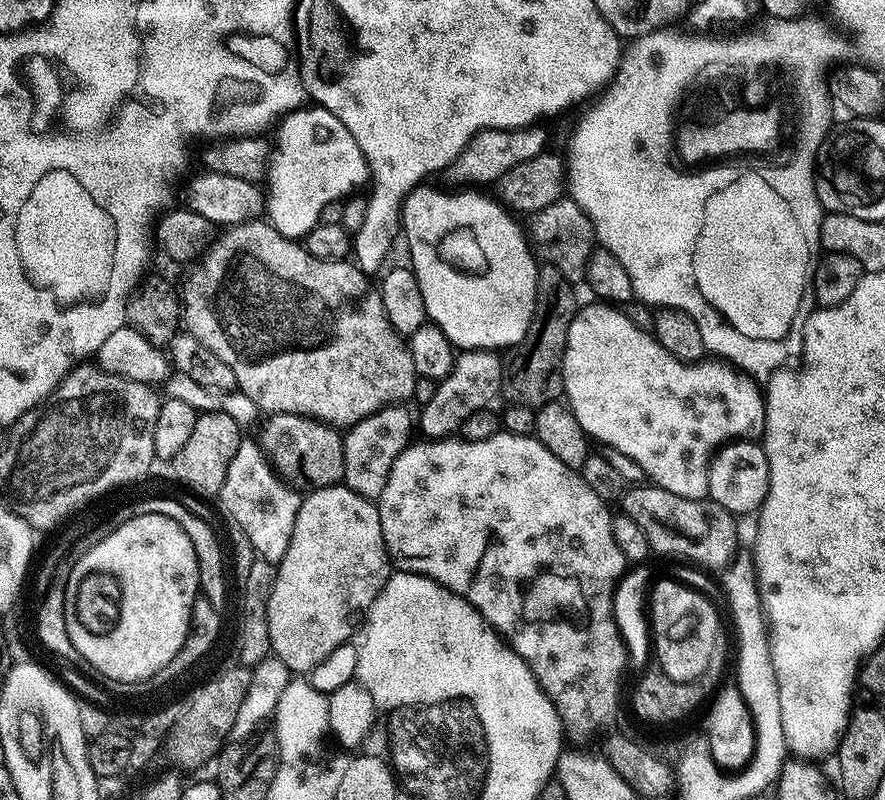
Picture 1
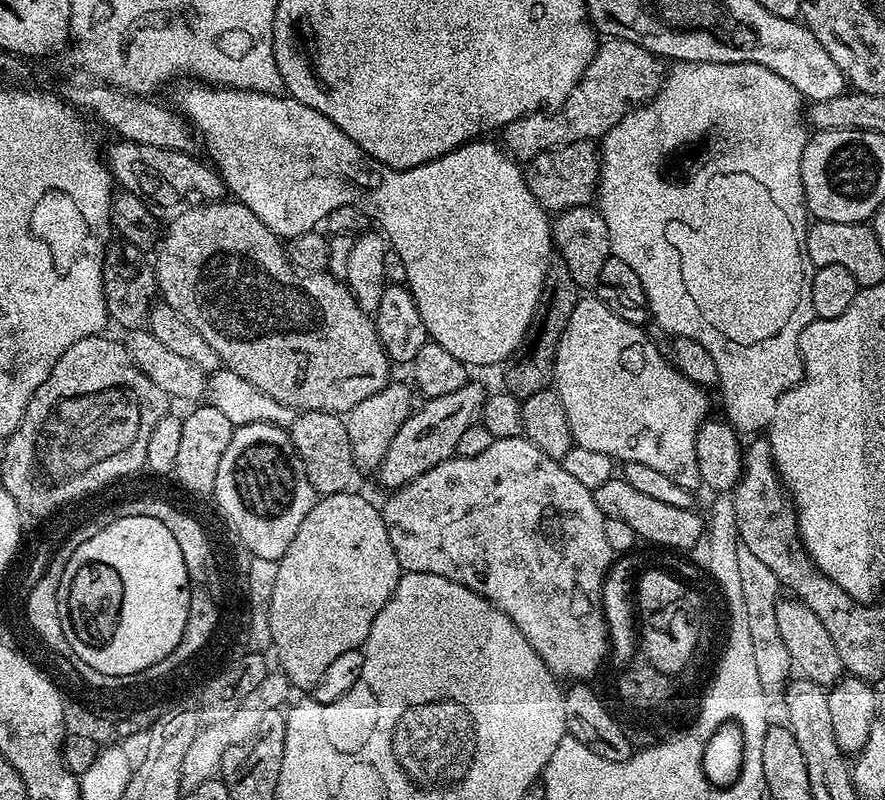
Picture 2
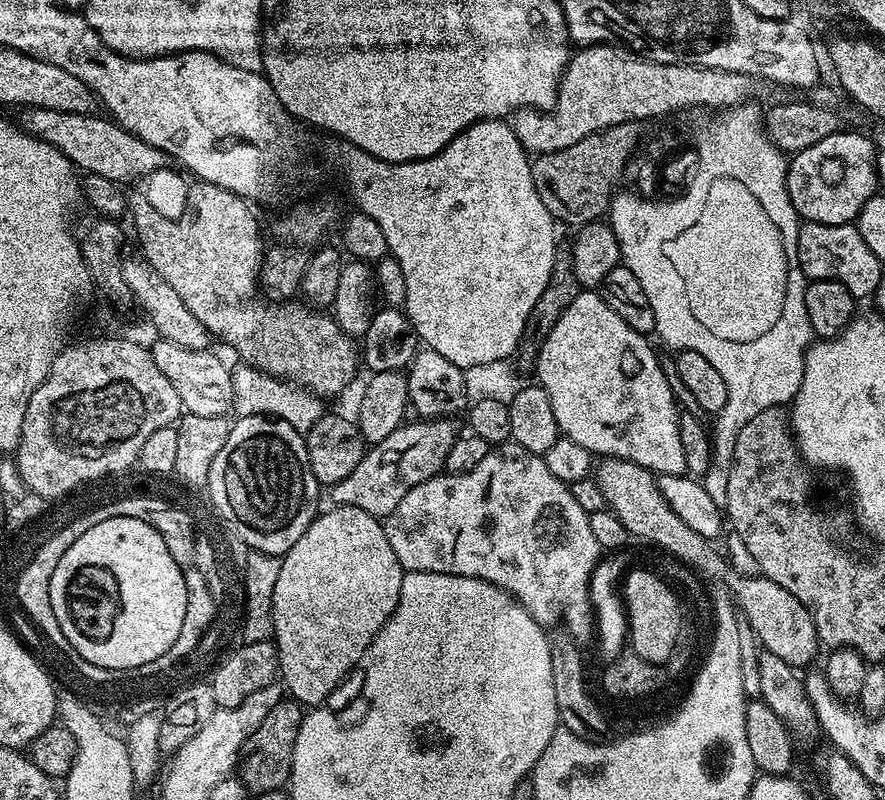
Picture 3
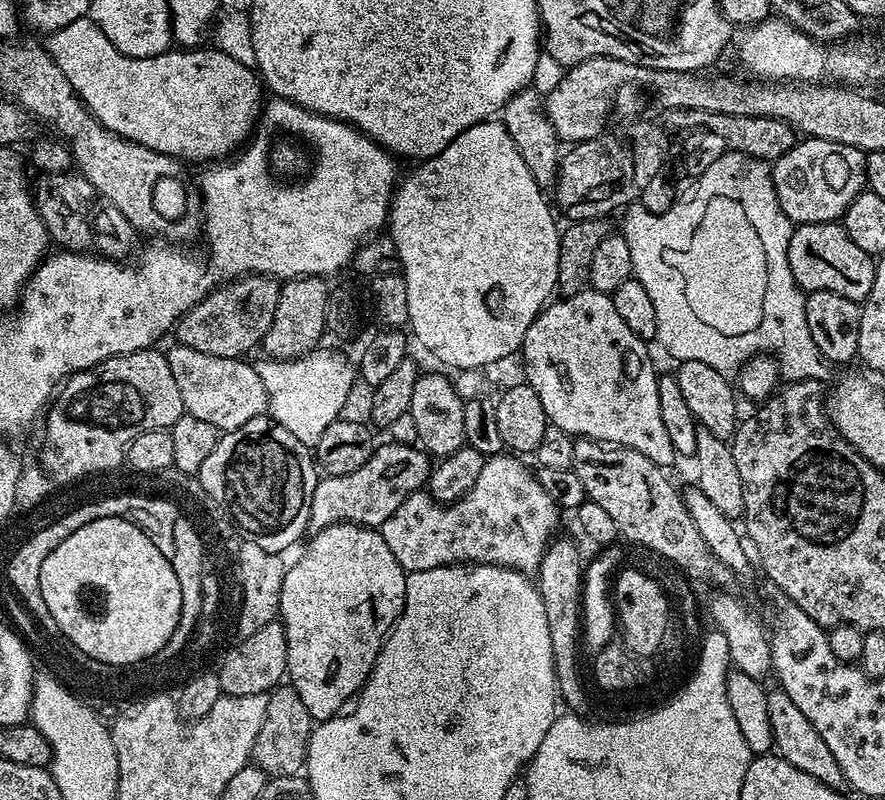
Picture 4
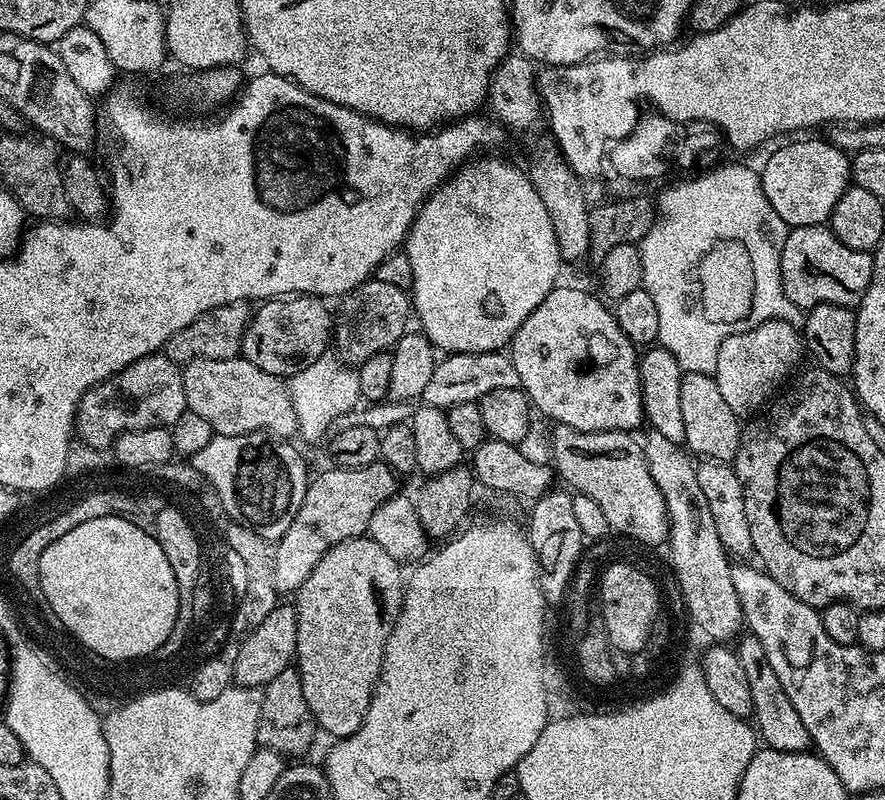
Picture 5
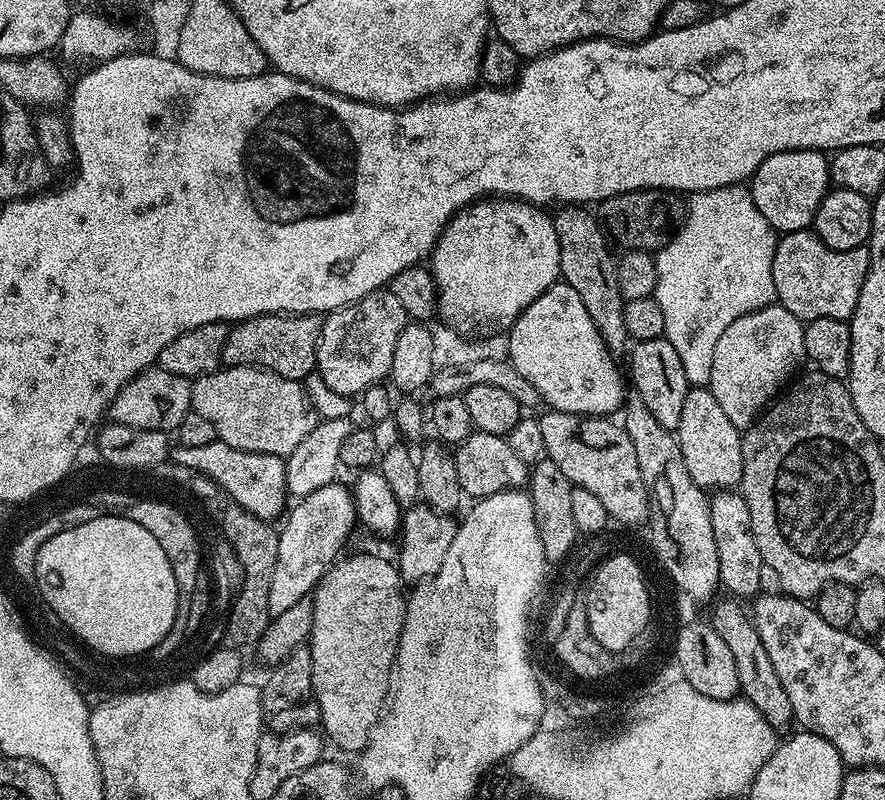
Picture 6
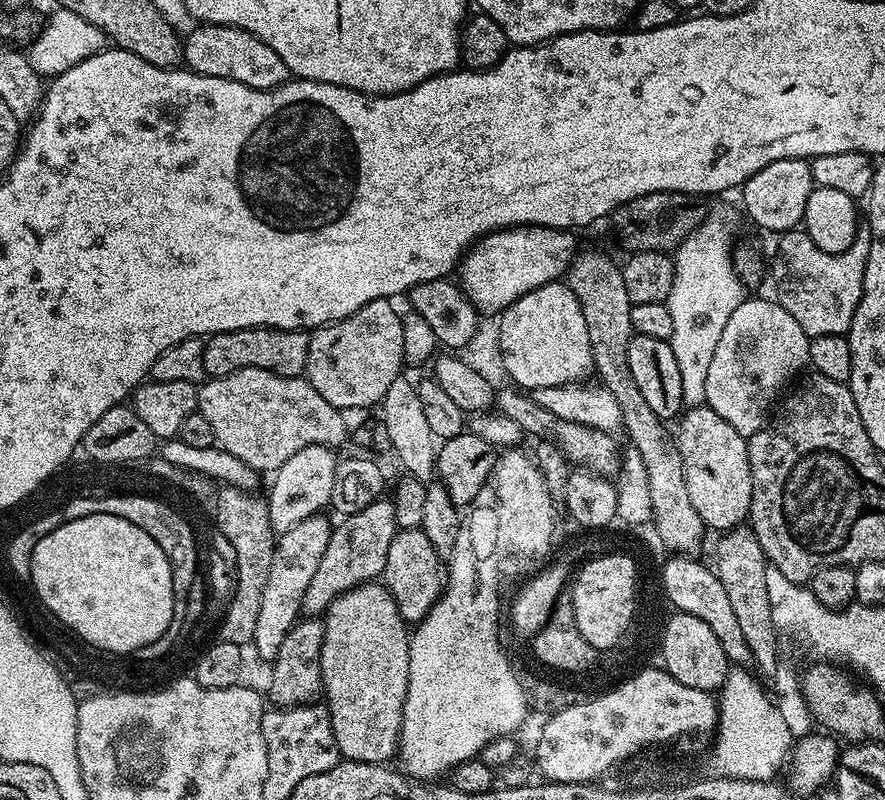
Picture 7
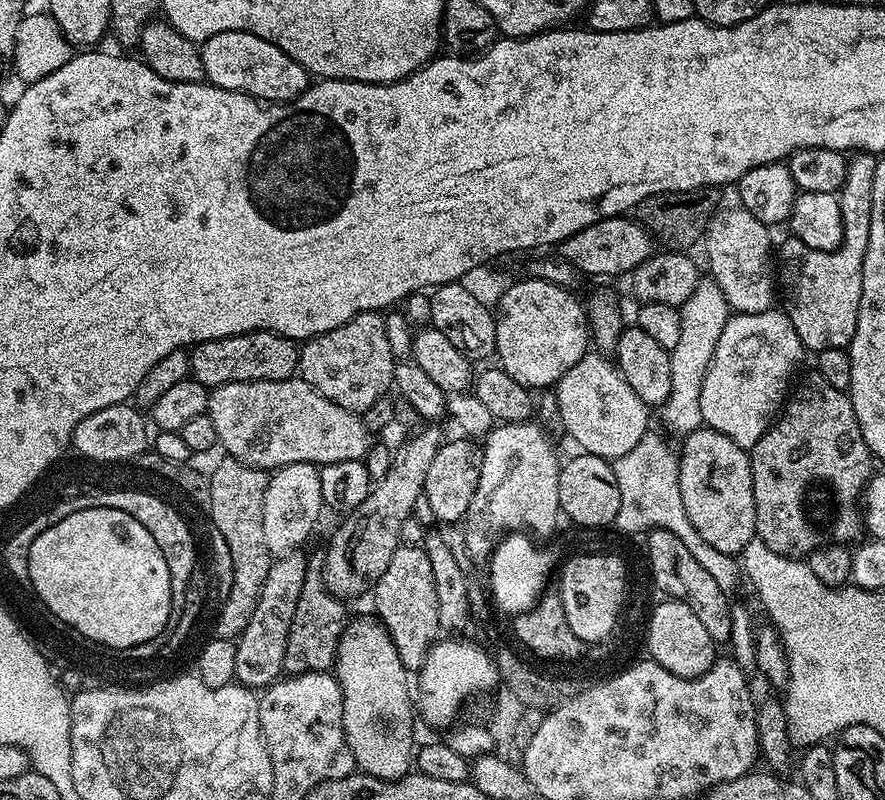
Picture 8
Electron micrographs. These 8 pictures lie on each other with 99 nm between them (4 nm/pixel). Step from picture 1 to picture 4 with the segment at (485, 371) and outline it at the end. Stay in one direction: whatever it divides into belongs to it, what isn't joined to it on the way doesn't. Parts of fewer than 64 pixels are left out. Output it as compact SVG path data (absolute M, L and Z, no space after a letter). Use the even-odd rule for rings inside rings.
M381 443L372 451L372 456L362 462L362 466L358 466L358 470L341 476L325 475L317 479L316 489L310 498L309 529L317 533L335 524L362 524L366 528L379 529L386 522L386 518L390 518L390 514L394 514L394 510L398 510L398 506L402 506L406 498L410 498L412 492L421 491L427 485L432 466L433 461L428 453L416 444Z

